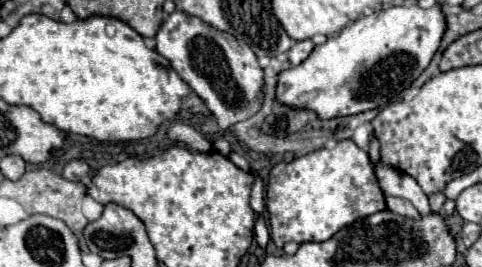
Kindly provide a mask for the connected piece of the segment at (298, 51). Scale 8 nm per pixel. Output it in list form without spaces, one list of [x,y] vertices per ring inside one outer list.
[[[312,40],[296,42],[296,44],[288,50],[288,60],[290,60],[290,64],[292,64],[292,66],[298,66],[302,60],[306,60],[306,58],[308,58],[308,54],[312,52],[312,48],[314,48]]]

